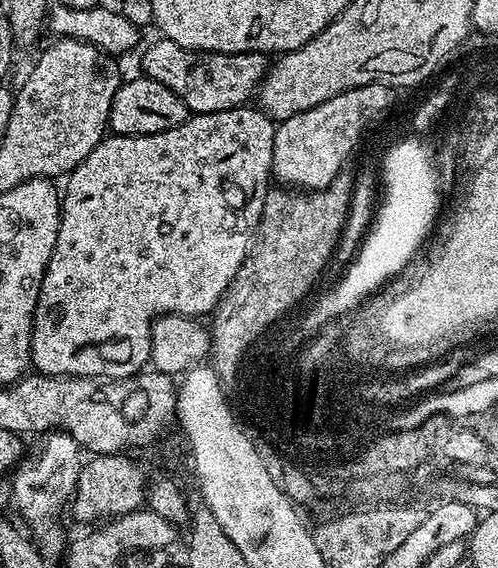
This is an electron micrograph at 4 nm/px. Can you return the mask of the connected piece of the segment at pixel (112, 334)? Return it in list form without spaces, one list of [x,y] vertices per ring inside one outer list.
[[[260,107],[249,108],[194,113],[183,124],[151,135],[106,136],[105,140],[97,144],[95,151],[91,151],[91,155],[87,155],[87,159],[83,159],[83,163],[79,163],[79,167],[68,174],[64,182],[65,189],[63,185],[59,235],[43,275],[33,316],[31,365],[36,372],[44,373],[47,377],[131,377],[150,364],[151,331],[157,318],[164,317],[166,313],[180,313],[183,317],[194,319],[200,318],[200,313],[212,314],[249,254],[249,246],[253,243],[273,177],[273,140],[277,125]]]

